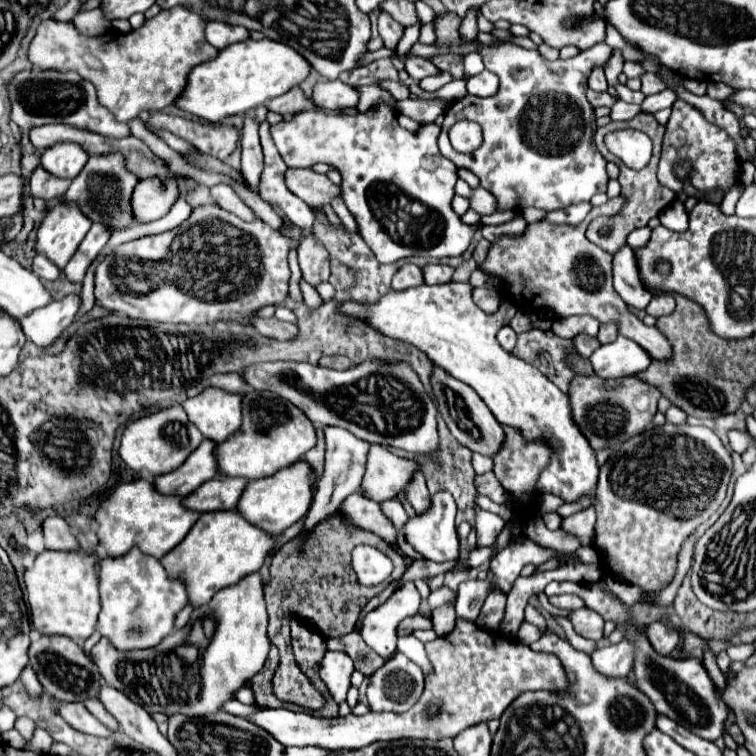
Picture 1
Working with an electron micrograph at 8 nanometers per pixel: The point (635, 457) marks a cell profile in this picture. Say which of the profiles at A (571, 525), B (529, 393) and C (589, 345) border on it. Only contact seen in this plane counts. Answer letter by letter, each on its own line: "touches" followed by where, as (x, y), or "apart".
A: touches (595, 524)
B: touches (596, 485)
C: apart

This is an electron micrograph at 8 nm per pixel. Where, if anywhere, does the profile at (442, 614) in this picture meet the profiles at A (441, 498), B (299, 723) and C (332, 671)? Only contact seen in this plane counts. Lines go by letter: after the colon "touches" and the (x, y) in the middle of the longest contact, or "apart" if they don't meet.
A: apart
B: touches (450, 631)
C: apart

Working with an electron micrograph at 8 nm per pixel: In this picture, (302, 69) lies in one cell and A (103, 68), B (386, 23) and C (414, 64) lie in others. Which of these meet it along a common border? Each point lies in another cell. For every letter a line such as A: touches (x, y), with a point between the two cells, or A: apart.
A: touches (190, 73)
B: apart
C: apart

